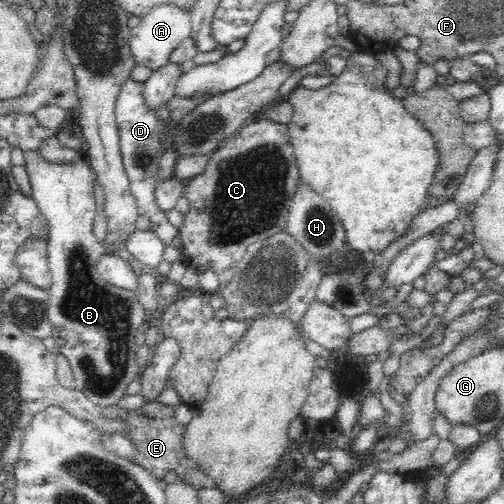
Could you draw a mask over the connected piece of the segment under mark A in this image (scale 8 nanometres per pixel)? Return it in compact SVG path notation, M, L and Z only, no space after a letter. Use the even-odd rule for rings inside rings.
M158 5L151 8L137 26L131 29L130 48L137 64L144 64L151 70L164 66L172 51L188 36L191 36L191 18L176 5Z

